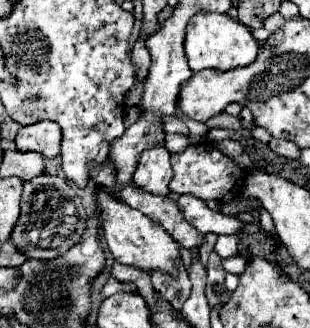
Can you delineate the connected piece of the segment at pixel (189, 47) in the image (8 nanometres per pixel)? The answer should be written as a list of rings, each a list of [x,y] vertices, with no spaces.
[[[196,13],[188,23],[184,51],[192,71],[202,71],[202,69],[230,71],[254,63],[258,55],[258,45],[252,33],[244,25],[230,19],[226,13]]]

